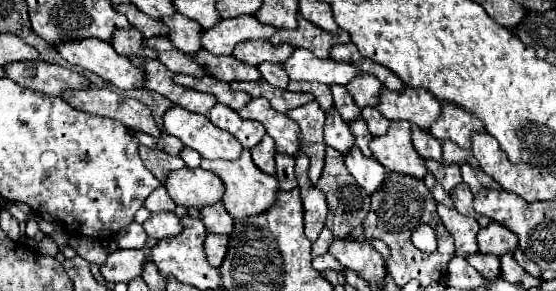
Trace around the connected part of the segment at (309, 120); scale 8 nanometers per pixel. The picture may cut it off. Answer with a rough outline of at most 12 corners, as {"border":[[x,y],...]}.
{"border":[[313,100],[287,112],[301,128],[309,180],[317,184],[325,164],[325,112]]}

